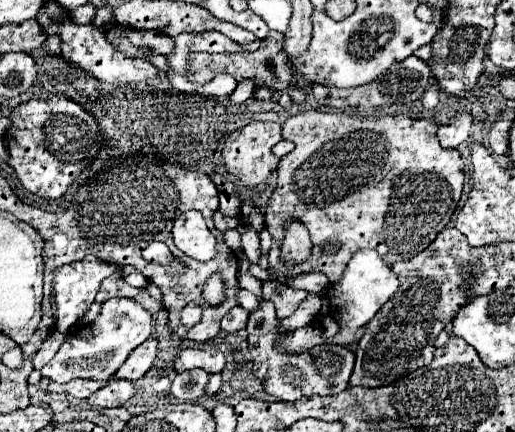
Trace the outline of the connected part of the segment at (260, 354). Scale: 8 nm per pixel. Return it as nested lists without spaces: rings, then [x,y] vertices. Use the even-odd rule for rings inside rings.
[[[260,299],[260,307],[248,317],[248,345],[254,361],[254,375],[260,379],[264,391],[278,401],[296,401],[312,395],[338,395],[348,387],[348,379],[354,367],[354,353],[348,347],[324,343],[304,353],[282,353],[276,349],[276,341],[290,331],[280,331],[272,303]]]

